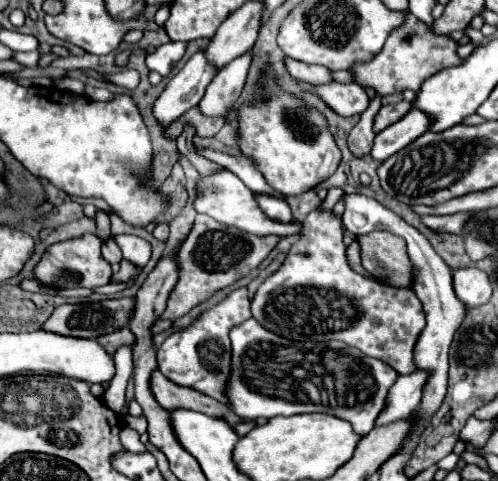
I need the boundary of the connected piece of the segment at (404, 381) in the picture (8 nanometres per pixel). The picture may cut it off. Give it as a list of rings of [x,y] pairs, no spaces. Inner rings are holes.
[[[416,370],[406,376],[398,376],[394,386],[388,392],[388,400],[384,410],[380,412],[376,424],[390,424],[392,420],[402,420],[404,416],[410,416],[420,400],[422,400],[422,388],[428,382],[430,372]]]

